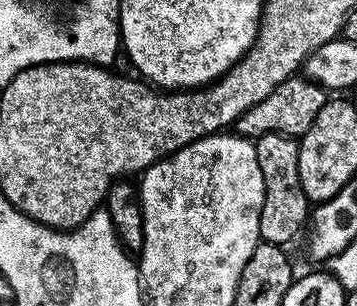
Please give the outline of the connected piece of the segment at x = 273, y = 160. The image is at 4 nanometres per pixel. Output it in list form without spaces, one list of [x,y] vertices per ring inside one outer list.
[[[264,135],[256,140],[259,169],[263,169],[263,213],[259,213],[259,233],[266,243],[289,245],[297,234],[304,232],[311,214],[311,204],[299,185],[299,143],[288,135]]]

